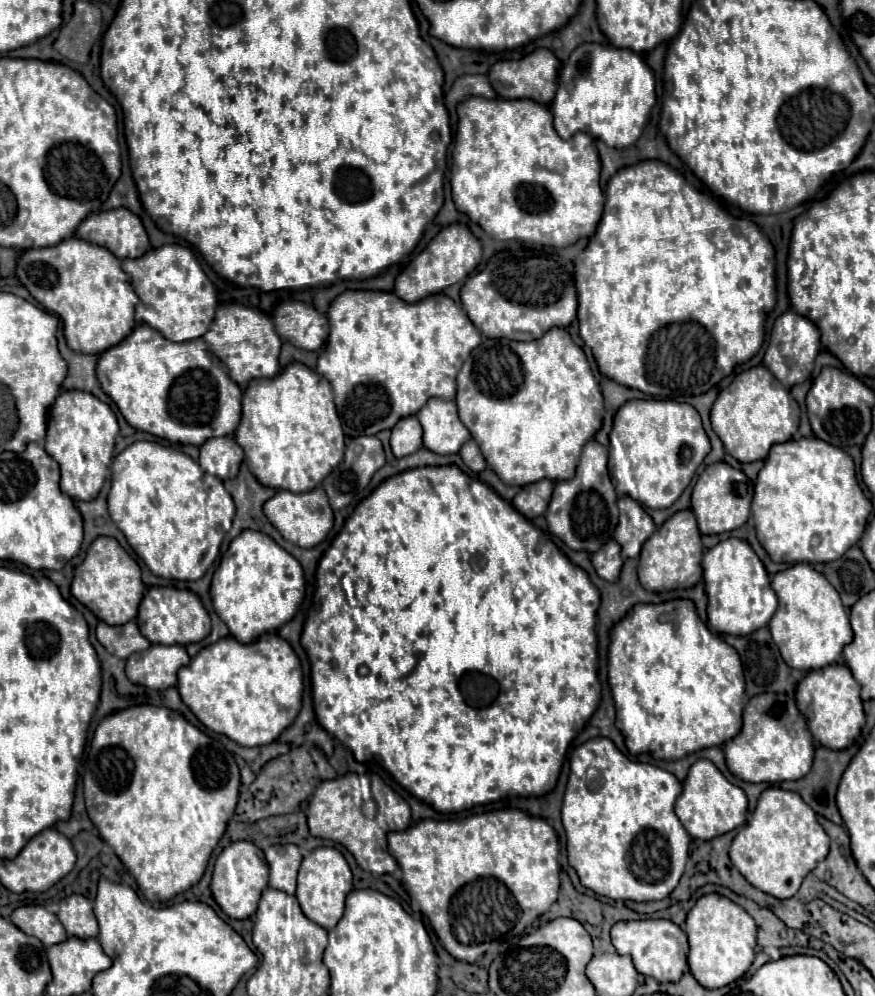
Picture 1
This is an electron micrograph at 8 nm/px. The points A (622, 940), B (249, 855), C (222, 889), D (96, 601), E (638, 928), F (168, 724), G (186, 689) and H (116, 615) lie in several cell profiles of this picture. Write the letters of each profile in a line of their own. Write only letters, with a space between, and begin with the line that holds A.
A E
B C
D H
F
G

